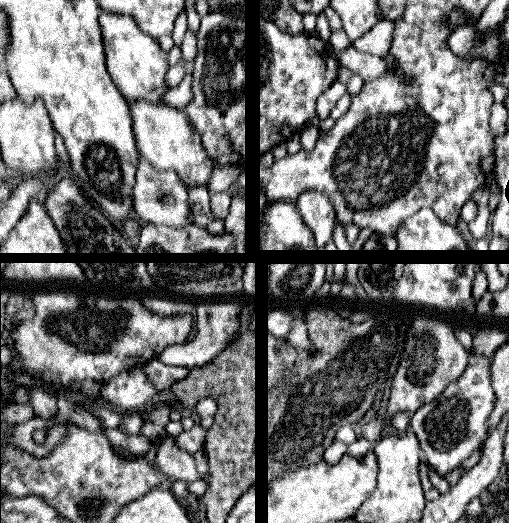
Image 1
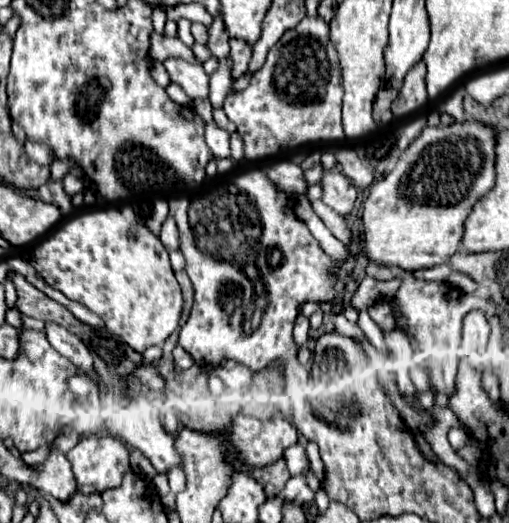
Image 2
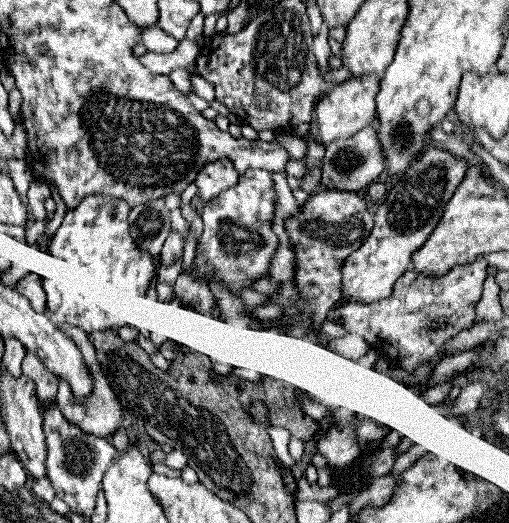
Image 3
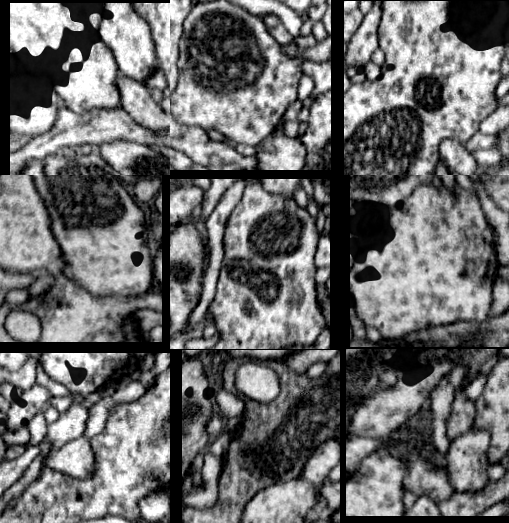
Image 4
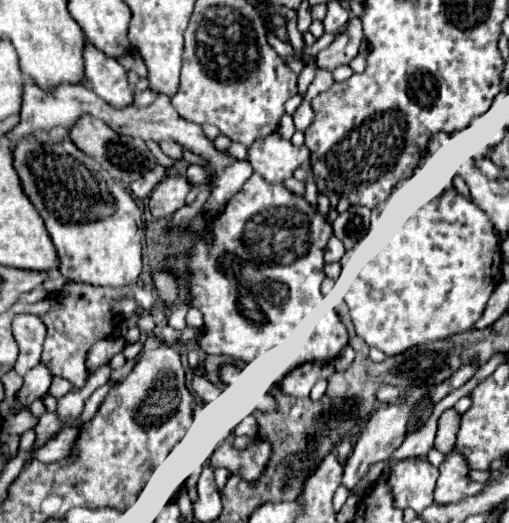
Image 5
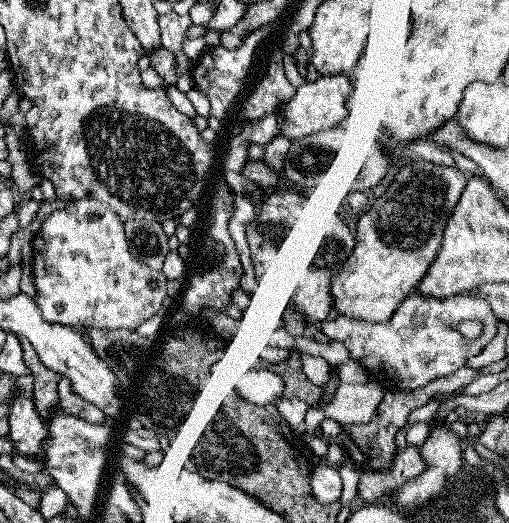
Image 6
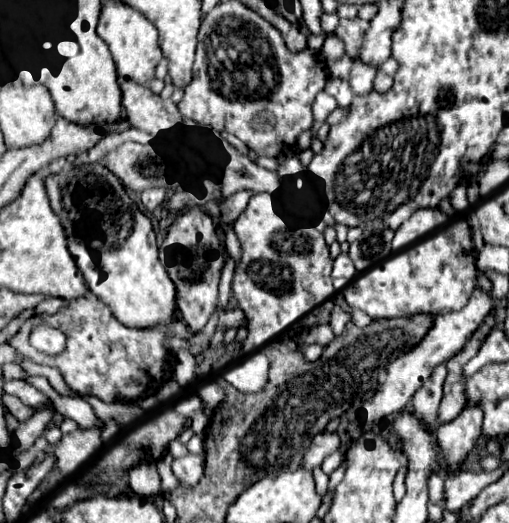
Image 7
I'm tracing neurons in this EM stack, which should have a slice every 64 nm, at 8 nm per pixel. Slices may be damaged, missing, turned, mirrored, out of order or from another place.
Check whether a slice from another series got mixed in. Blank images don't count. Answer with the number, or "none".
none

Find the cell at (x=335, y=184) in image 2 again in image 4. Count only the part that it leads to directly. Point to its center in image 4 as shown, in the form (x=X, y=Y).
(x=175, y=208)

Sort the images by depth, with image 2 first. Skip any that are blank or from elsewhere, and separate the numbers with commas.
2, 5, 4, 7, 6, 3, 1

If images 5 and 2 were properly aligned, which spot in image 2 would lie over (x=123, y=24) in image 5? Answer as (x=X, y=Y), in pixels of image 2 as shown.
(x=385, y=56)

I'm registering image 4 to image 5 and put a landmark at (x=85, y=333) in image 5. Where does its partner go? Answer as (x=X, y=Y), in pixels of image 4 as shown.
(x=82, y=335)

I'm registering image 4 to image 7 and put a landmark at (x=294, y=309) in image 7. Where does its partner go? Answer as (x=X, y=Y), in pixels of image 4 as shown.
(x=278, y=308)

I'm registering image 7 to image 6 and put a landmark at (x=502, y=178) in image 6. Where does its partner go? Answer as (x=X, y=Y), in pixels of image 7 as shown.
(x=13, y=187)

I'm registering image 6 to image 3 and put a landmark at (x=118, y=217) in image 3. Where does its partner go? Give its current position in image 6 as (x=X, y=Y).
(x=111, y=230)

